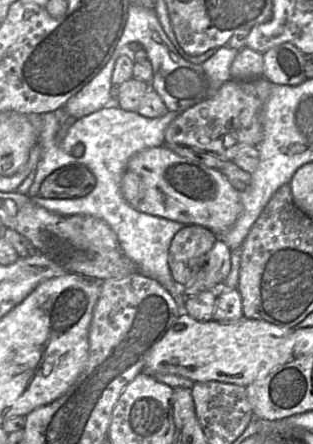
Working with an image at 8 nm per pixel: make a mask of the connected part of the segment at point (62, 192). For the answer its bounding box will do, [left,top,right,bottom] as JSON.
[39,164,96,199]

